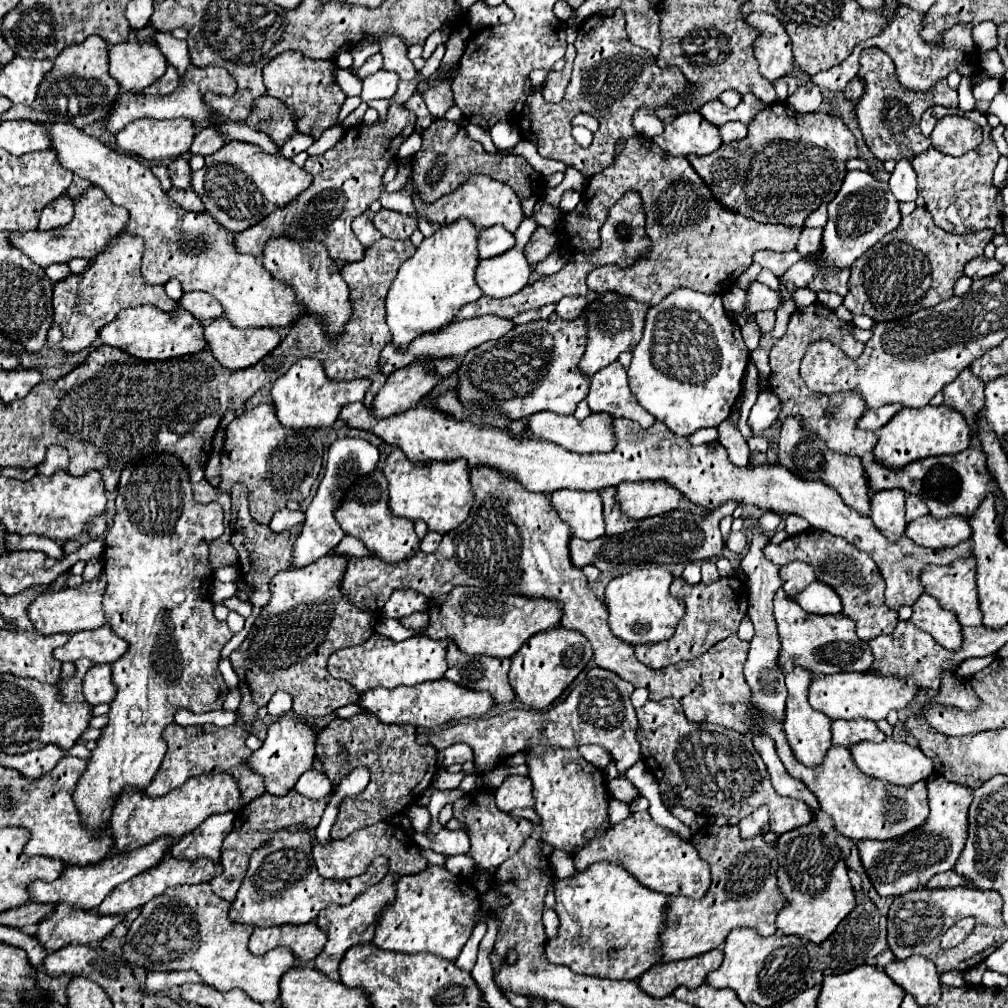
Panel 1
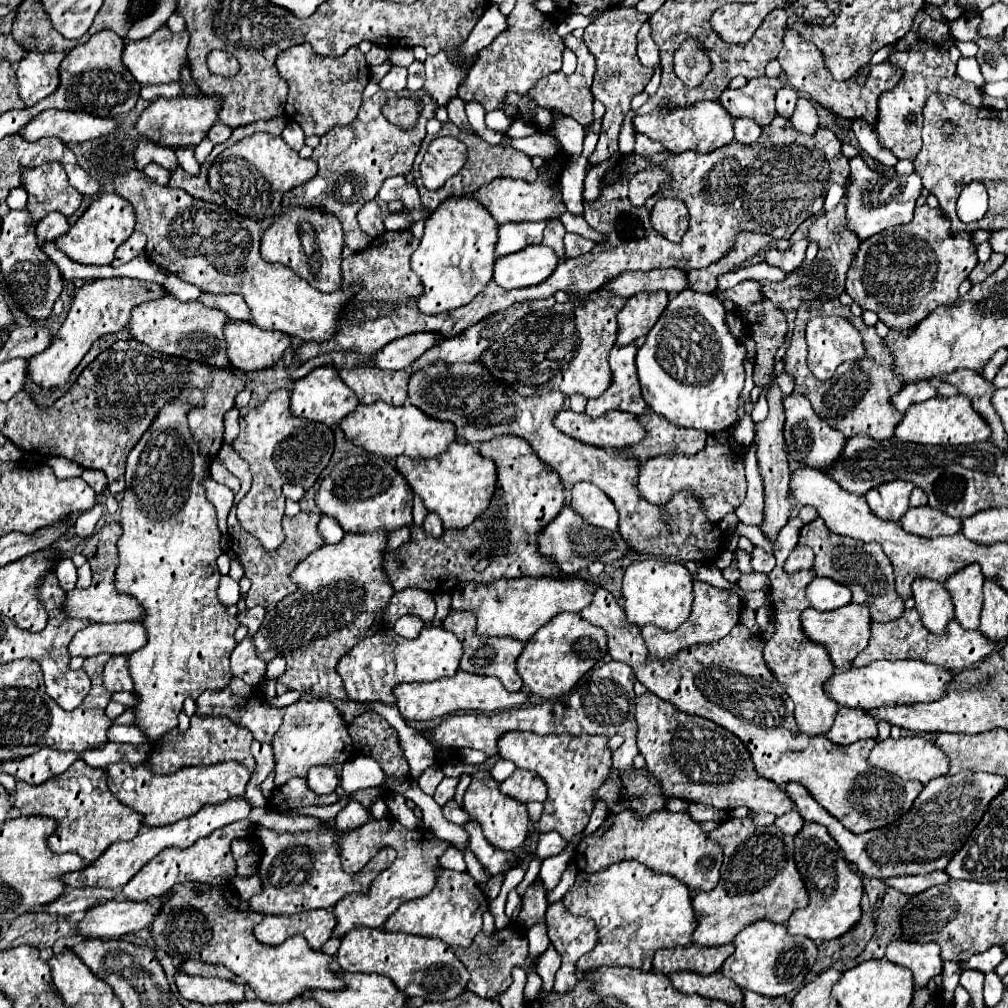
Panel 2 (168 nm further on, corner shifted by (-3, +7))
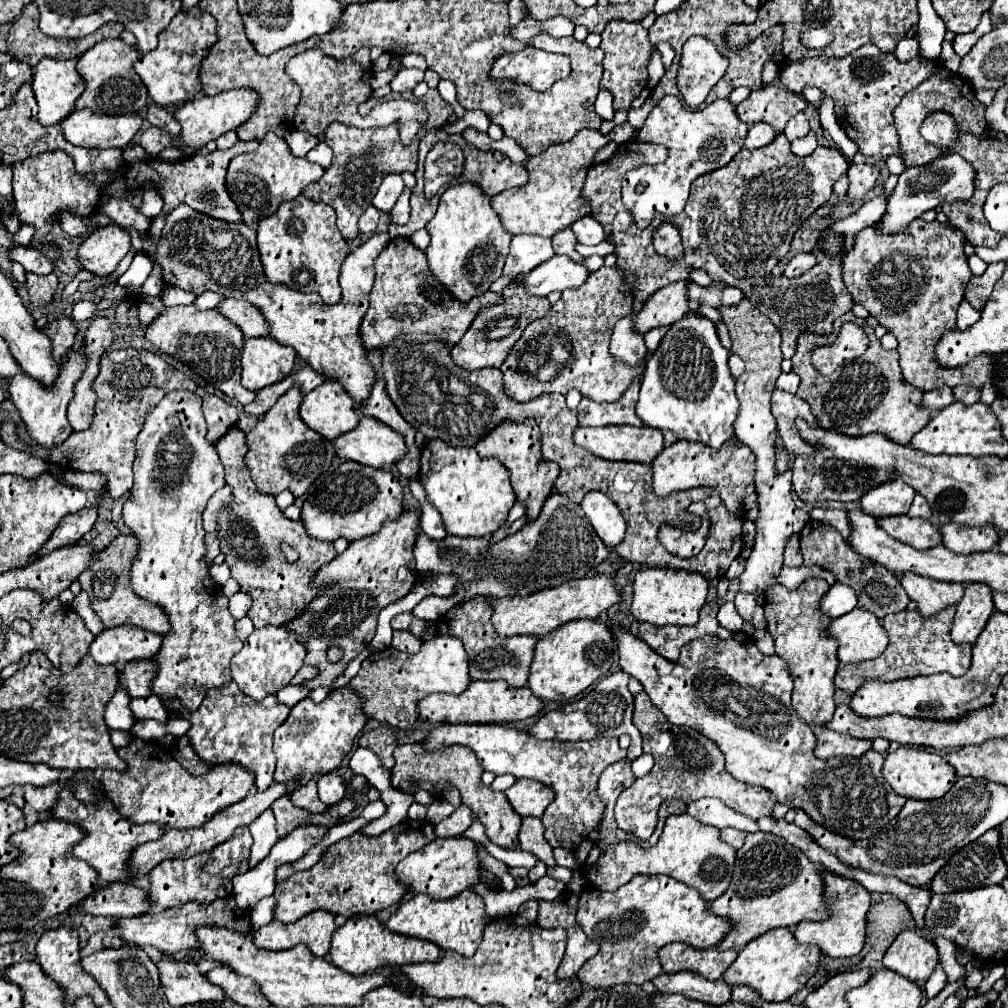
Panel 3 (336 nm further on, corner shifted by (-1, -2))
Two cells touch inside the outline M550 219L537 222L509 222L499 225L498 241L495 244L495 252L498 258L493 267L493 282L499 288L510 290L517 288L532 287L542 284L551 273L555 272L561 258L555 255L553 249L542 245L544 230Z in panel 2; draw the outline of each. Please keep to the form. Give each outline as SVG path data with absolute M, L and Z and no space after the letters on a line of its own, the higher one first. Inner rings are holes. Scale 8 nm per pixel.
M550 219L537 222L509 222L499 225L495 252L498 257L517 253L531 244L542 244L544 230Z
M531 244L517 253L498 257L493 267L493 282L510 290L542 284L555 272L561 258L553 249Z

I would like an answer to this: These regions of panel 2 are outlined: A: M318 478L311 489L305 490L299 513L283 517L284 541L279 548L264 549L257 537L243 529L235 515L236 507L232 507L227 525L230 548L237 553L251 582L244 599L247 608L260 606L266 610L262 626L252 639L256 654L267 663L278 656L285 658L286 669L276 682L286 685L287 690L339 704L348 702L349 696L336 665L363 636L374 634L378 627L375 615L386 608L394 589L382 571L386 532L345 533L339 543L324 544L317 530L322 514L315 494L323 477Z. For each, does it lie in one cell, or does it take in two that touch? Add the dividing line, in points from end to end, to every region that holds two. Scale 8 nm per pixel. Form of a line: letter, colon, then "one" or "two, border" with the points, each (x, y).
A: two, border (324, 544), (309, 552), (289, 572), (295, 589), (266, 610)

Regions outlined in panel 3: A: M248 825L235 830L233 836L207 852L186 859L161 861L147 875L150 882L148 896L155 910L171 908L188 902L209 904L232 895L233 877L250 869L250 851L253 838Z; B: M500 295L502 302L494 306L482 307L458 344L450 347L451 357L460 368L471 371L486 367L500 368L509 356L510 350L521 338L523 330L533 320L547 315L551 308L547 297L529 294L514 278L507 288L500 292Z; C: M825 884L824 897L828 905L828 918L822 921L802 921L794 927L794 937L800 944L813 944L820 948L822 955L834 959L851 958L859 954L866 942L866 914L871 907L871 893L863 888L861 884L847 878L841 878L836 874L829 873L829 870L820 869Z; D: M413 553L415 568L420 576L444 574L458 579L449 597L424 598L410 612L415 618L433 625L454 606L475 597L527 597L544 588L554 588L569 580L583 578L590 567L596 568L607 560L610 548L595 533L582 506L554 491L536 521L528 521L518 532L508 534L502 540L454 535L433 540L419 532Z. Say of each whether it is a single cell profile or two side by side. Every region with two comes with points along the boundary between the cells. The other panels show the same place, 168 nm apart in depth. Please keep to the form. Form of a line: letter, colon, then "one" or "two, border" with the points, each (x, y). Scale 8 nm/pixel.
A: one
B: one
C: one
D: one

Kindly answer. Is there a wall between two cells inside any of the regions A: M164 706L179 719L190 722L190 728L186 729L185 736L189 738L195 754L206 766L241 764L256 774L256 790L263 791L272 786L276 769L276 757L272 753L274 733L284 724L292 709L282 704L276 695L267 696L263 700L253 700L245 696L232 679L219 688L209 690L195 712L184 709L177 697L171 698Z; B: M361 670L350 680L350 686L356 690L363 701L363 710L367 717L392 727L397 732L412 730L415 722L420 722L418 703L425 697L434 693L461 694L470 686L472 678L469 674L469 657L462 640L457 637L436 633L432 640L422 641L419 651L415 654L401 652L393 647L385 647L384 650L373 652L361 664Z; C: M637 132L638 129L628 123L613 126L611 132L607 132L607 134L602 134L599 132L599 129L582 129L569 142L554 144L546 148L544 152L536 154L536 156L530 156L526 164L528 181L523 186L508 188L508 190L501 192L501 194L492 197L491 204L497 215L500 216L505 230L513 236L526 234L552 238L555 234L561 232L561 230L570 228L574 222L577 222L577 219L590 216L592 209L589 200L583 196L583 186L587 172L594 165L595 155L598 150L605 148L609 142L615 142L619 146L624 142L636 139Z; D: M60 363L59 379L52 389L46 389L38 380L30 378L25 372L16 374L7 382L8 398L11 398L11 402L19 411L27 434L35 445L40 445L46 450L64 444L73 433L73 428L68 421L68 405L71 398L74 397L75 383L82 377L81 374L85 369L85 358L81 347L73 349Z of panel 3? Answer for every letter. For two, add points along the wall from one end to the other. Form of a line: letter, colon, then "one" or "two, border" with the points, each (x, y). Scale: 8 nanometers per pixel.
A: one
B: one
C: one
D: one

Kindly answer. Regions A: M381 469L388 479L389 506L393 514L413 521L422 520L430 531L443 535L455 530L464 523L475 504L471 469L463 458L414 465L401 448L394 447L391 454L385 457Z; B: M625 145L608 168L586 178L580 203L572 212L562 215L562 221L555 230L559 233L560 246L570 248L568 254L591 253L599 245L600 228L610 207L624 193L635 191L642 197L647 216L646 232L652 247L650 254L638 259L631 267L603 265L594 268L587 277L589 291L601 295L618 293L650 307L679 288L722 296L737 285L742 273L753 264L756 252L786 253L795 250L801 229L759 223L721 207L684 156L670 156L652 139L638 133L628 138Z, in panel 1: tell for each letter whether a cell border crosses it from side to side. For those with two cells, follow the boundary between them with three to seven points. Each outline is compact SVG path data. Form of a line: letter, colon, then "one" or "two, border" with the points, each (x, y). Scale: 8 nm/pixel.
A: one
B: one

